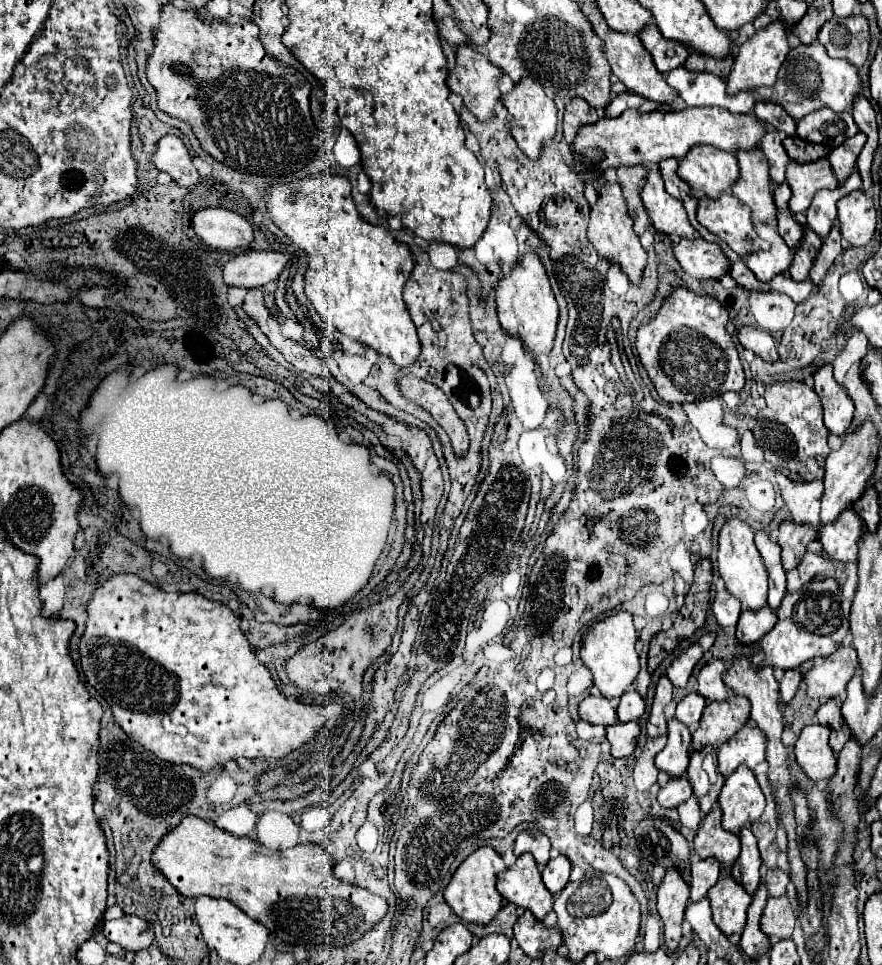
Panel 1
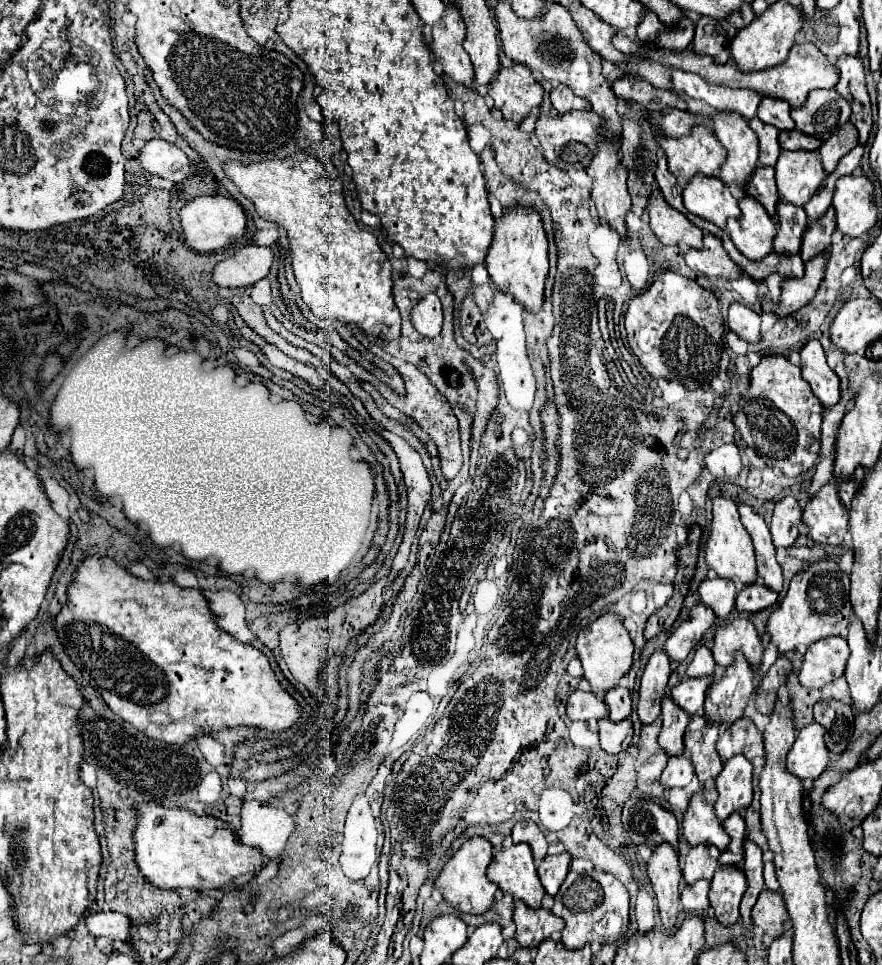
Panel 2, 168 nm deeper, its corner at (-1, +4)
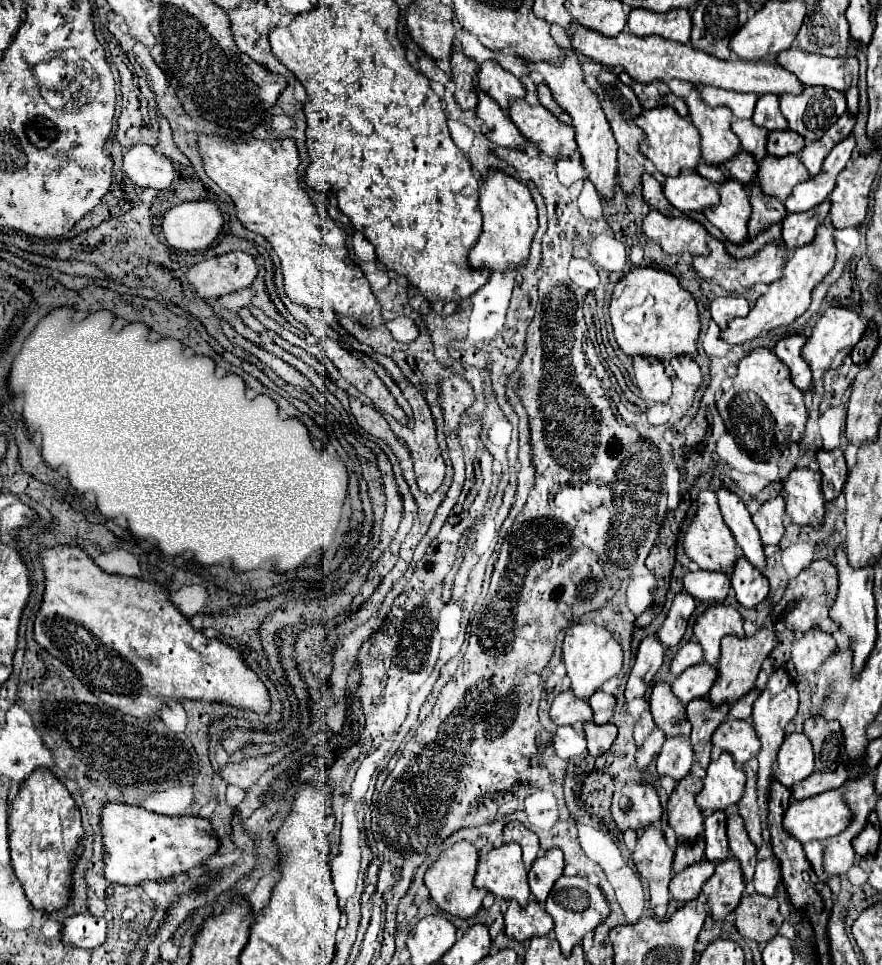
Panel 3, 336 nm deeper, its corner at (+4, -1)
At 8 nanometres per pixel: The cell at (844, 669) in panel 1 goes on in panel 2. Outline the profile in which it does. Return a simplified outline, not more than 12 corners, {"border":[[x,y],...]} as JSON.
{"border":[[840,636],[812,644],[798,674],[808,690],[844,676],[850,656]]}

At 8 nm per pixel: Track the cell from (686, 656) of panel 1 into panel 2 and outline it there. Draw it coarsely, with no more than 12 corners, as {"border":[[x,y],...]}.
{"border":[[708,606],[692,608],[666,640],[664,652],[680,664],[716,626]]}

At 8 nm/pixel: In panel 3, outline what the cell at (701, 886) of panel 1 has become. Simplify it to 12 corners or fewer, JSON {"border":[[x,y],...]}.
{"border":[[679,841],[675,873],[691,863],[705,859],[705,841]]}

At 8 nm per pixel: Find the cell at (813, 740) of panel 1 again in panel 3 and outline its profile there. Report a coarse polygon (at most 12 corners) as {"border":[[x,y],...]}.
{"border":[[787,735],[777,753],[775,779],[785,787],[813,771],[811,741]]}

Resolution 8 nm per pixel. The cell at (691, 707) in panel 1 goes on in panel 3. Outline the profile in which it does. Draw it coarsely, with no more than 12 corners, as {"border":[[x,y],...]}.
{"border":[[707,663],[691,665],[673,681],[681,703],[705,697],[717,677]]}

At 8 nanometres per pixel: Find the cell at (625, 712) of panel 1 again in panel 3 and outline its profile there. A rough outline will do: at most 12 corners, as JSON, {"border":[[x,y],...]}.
{"border":[[603,691],[589,697],[593,723],[613,717],[615,697]]}

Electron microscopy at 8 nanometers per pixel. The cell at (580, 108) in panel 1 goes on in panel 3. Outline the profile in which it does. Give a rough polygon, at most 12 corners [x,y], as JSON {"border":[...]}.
{"border":[[545,83],[537,85],[537,97],[559,121],[571,123],[571,117],[559,109]]}

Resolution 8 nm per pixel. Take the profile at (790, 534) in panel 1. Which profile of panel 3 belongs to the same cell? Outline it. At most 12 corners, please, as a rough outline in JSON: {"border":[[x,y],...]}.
{"border":[[767,499],[753,523],[763,545],[777,545],[783,537],[785,501]]}

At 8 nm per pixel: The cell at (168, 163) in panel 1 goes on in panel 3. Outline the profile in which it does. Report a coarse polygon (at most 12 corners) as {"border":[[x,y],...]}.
{"border":[[149,145],[123,155],[139,187],[167,189],[173,163]]}

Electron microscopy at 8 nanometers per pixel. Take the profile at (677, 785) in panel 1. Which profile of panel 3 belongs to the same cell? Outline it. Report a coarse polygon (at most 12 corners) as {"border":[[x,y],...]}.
{"border":[[667,737],[657,773],[683,779],[693,763],[685,737]]}

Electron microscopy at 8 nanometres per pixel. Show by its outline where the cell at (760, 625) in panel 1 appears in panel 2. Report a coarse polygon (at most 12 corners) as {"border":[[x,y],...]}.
{"border":[[762,584],[744,588],[736,610],[756,614],[774,606],[778,594]]}

